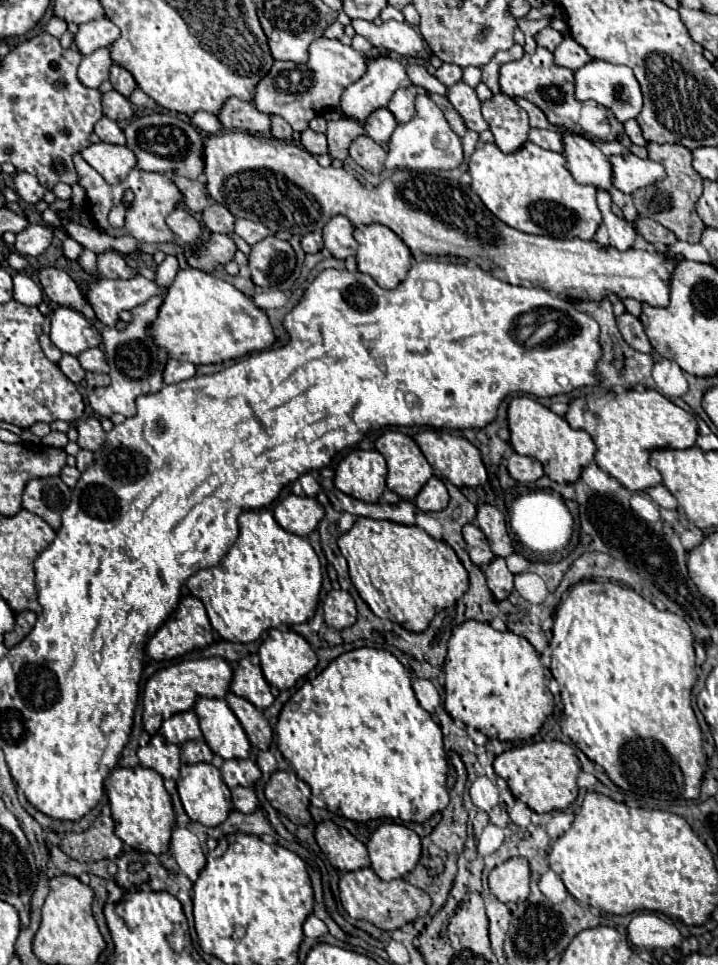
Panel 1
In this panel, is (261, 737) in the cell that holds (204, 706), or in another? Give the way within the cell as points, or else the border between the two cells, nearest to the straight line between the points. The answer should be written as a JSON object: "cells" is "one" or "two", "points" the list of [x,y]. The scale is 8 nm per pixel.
{"cells":"two","points":[[225,698],[231,711],[235,713],[239,723],[244,727],[253,749]]}

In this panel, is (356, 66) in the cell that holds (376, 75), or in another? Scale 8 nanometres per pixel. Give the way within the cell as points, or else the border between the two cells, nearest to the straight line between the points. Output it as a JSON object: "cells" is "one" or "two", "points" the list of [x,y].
{"cells":"two","points":[[340,109],[343,91],[365,75],[368,64],[371,61],[385,58],[390,54]]}

